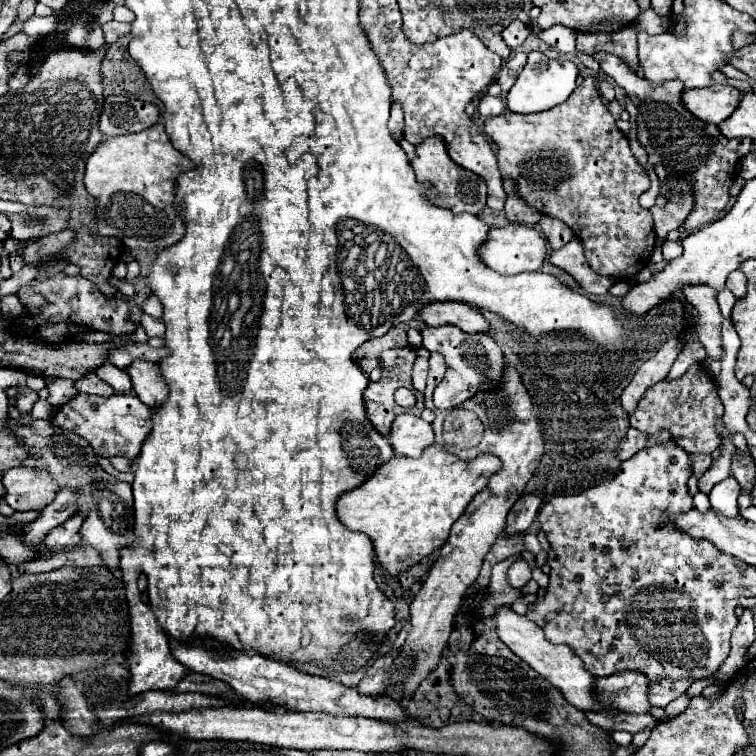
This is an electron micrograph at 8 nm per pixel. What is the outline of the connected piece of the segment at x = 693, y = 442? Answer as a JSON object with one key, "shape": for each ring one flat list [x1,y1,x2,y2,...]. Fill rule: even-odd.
{"shape":[[693,365,681,379,651,385,643,393,637,409,629,415,631,427,647,435,655,435,661,429,667,429,673,435,673,439,677,439,677,445,687,449,687,453,711,455,721,445,715,423,723,417,723,403,719,399,715,381,707,375,709,373,701,365]]}

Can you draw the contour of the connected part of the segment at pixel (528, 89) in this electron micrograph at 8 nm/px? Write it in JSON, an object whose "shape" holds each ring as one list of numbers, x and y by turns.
{"shape":[[541,51,529,53,529,61,525,69,521,71,519,79,507,93,507,107,515,113,539,113,545,109,551,109,559,103,563,103,575,89,577,81,577,65,571,61,553,61,553,59,541,59]]}

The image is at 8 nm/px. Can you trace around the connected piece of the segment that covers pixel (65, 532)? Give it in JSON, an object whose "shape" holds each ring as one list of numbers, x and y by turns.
{"shape":[[77,515,71,517,71,519,67,519,61,527,53,529,53,531,47,535,45,547,47,547,47,549,53,549,53,547,67,547,67,545,77,543,77,541,81,539,81,537,77,535,81,523,83,523,83,517,77,517]]}

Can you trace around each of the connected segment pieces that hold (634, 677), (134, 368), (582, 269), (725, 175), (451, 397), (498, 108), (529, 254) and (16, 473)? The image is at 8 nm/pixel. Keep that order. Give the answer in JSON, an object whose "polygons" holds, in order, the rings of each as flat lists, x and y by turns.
{"polygons":[[[637,671,597,677,595,689,605,705,625,713,649,713,649,677]],[[137,359,125,371,133,381,133,389,135,389,137,397,145,405,155,407,155,405,161,405,161,401,165,401,167,385,163,383,155,363,145,361,145,359]],[[577,239,569,241,569,243,563,245,561,249,551,251,549,261,551,261,555,267,567,271,587,293,593,293,593,295,607,295,609,289,611,289,613,283,615,283,611,277,597,275,597,273,589,267,589,263,587,263,587,259,585,259,585,255,583,255,583,245,581,245,581,241,577,241]],[[593,53,591,55,601,69,627,91,629,99,637,107,637,139,645,147,649,155,649,165,657,167,657,161,667,171,667,179,685,179,693,189,693,211,689,213,689,219,683,221,683,229,687,233,701,229,703,225,715,221,721,211,729,203,729,183,735,177,739,161,749,153,751,141,749,139,727,139,721,135,717,125,709,125,693,113,685,111,685,105,681,101,683,85,681,81,667,81,665,85,649,85,643,77,629,71,625,63,611,55,611,53]],[[425,325,421,327,421,335,423,335,423,347,427,351,439,351,447,361,447,373,433,393,433,401,437,409,453,409,459,403,473,397,477,391,491,389,499,383,505,359,501,349,495,345,495,341,489,335,481,335,481,333,469,335,455,325,445,325,445,327]],[[483,95,479,105,477,105,477,113,481,117,497,117,501,113,505,113,505,103,501,97,493,97,493,95]],[[505,225,499,229,491,229,485,245,479,251,483,263,491,269,495,269,501,275,515,275,525,271,539,271,545,255,547,255,547,241,545,237,527,225]],[[11,467,11,469,5,469,5,473,3,473,3,485,7,489,5,501,15,511,41,511,57,495,57,483,45,471,39,471,39,469,35,471,35,469,29,469,29,467]]]}

